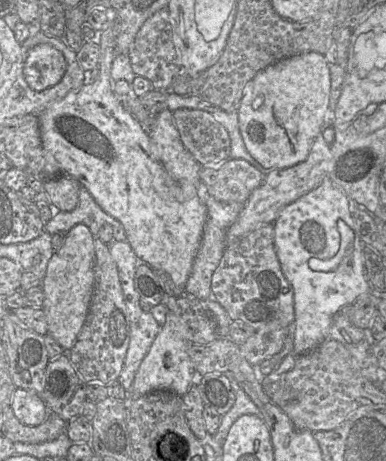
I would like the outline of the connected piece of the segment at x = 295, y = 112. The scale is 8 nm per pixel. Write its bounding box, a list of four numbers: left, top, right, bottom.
[237,52,330,170]

